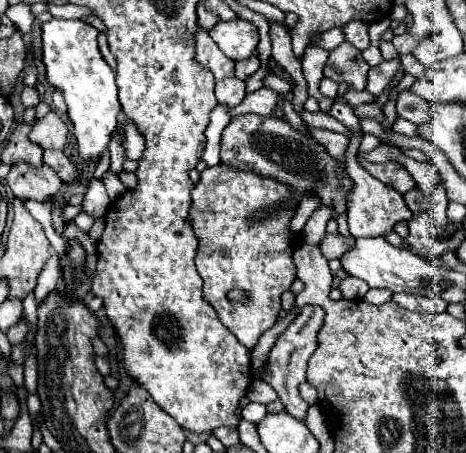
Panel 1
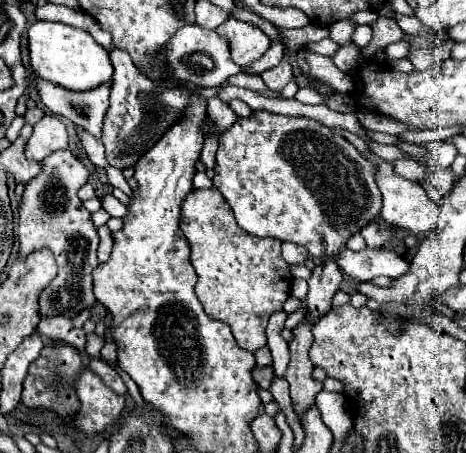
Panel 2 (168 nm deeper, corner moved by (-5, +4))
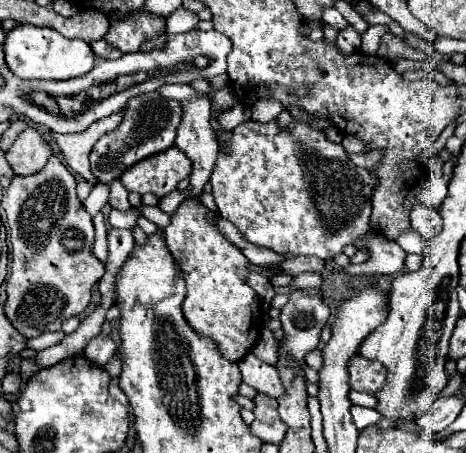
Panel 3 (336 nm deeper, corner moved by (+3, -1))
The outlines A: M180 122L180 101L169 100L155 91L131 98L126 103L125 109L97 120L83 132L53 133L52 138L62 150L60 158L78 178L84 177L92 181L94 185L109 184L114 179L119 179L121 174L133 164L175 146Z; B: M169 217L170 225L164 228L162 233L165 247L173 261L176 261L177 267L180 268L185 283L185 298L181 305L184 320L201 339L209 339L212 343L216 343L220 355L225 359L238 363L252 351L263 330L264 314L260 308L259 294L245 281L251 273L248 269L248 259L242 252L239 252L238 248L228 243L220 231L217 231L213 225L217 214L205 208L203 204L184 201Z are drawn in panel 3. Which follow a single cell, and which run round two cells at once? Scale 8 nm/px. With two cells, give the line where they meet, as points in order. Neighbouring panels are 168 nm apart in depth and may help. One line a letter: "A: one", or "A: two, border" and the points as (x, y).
A: two, border (125, 109), (119, 123), (95, 142), (88, 155), (91, 173), (101, 182)
B: one

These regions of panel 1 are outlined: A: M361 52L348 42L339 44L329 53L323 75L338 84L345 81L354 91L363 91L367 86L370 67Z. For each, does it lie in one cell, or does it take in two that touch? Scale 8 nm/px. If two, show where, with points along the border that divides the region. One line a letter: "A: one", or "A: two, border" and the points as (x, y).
A: one

